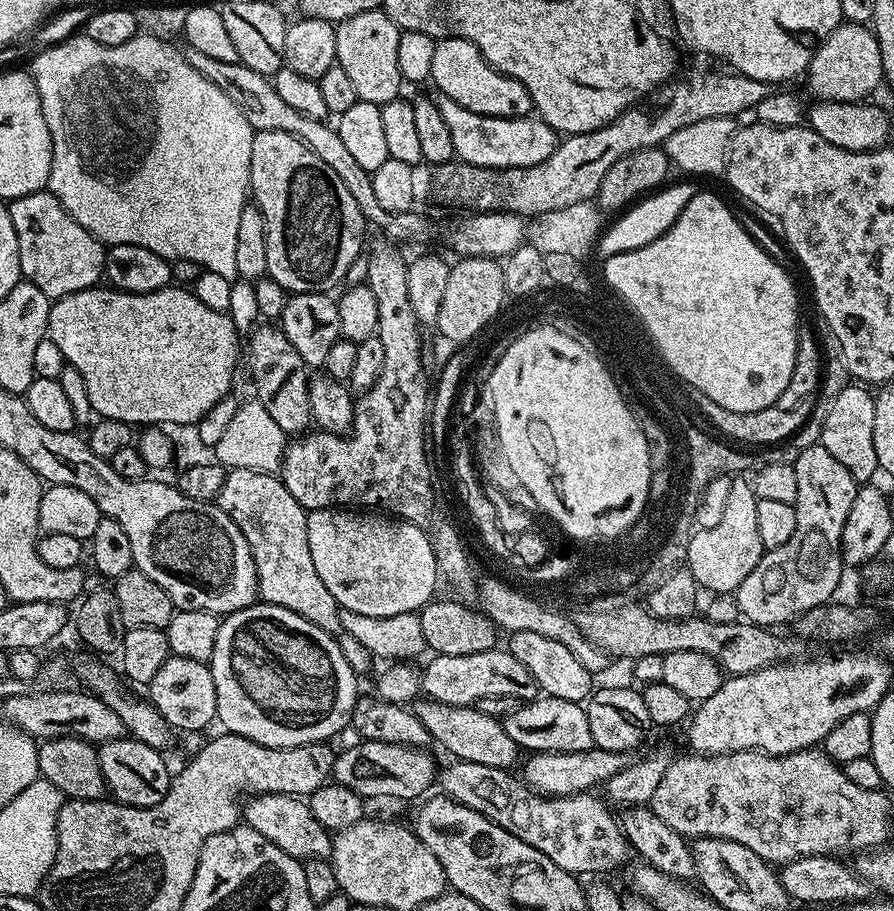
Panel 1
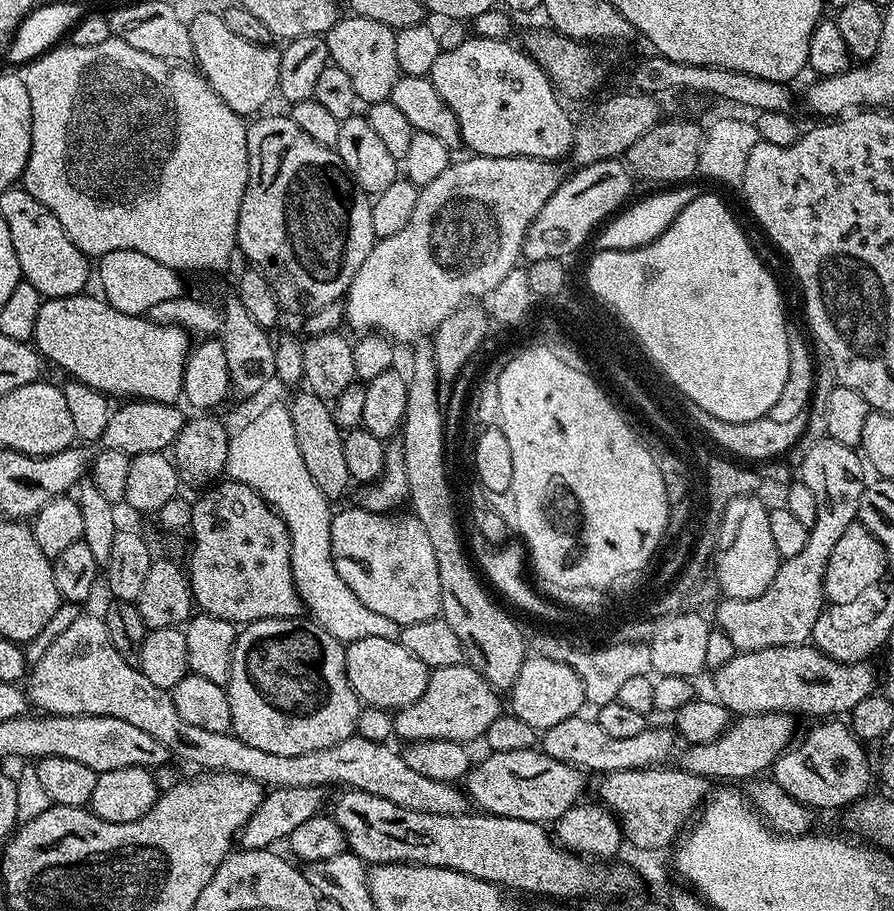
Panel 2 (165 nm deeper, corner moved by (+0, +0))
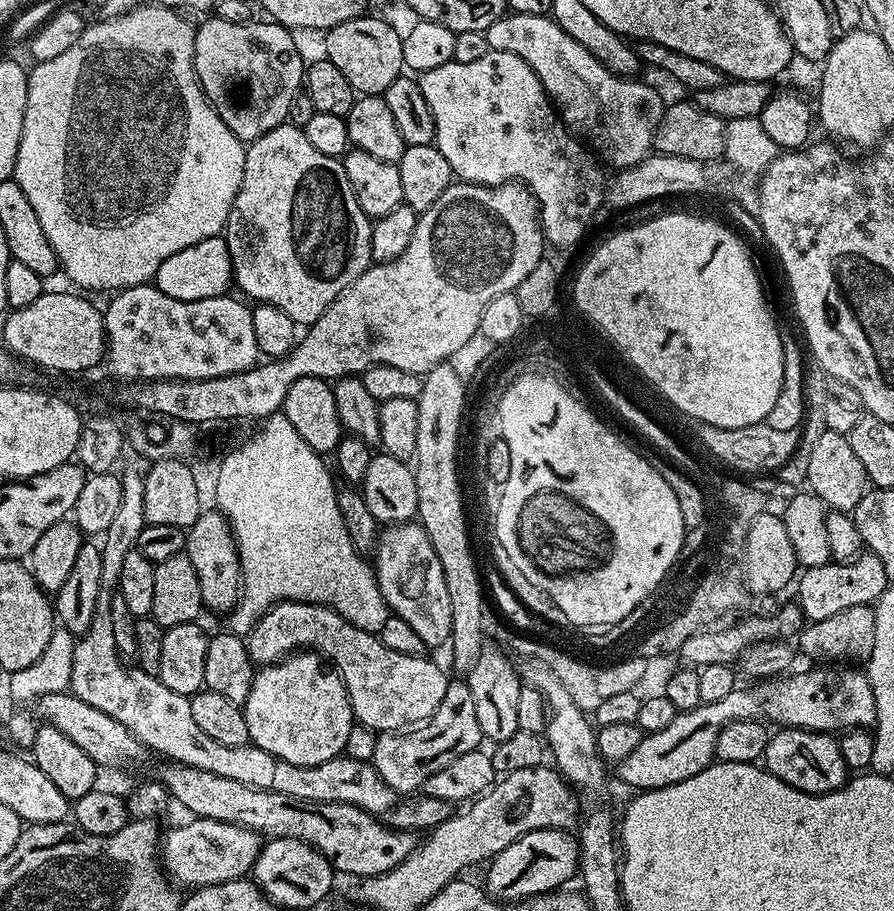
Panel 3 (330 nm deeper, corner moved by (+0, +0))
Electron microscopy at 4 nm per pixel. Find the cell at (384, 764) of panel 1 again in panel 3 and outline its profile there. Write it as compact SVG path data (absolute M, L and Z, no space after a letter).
M199 818L189 821L169 832L167 829L162 836L162 867L177 885L185 884L188 890L195 890L239 880L251 873L262 847L260 833L230 822Z

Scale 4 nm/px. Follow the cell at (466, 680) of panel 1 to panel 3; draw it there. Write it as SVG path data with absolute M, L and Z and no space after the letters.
M456 678L449 683L446 694L442 694L442 702L438 702L438 710L434 710L427 722L411 730L379 733L374 746L374 758L370 762L374 770L382 774L382 782L386 782L386 786L390 786L397 794L416 794L423 789L426 778L438 774L438 770L454 758L477 751L481 744L470 686L463 679Z

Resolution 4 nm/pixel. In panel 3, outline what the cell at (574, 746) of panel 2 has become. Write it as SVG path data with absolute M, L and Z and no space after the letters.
M816 666L812 669L814 669L813 672L808 672L805 676L788 674L775 682L765 683L757 687L760 688L757 692L747 692L743 686L737 686L732 693L727 694L726 698L717 704L700 703L697 708L692 708L689 712L677 712L674 722L670 722L666 730L644 735L642 742L638 742L638 747L633 753L621 764L615 765L614 772L620 775L622 783L636 788L632 790L665 788L678 782L686 782L686 778L694 778L694 774L698 774L703 768L709 768L716 760L716 743L720 737L720 731L734 720L758 720L772 726L803 728L805 732L827 734L843 734L853 729L868 730L875 725L876 702L867 671L856 666Z

